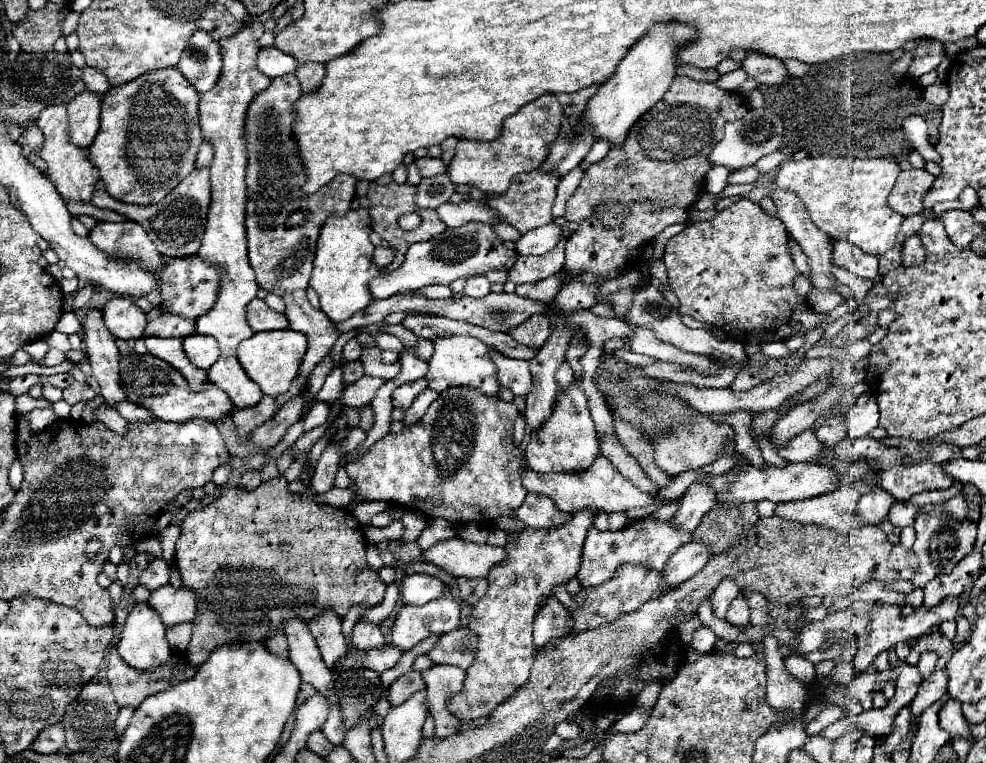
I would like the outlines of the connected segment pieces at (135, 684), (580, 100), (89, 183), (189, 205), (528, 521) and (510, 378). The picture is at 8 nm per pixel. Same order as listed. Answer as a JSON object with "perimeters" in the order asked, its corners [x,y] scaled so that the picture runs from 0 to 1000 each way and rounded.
{"perimeters":[[[[113,848],[111,858],[109,858],[109,890],[111,890],[111,898],[117,908],[117,916],[123,927],[127,924],[133,924],[133,927],[141,927],[143,919],[151,911],[157,911],[161,908],[163,903],[171,903],[175,900],[177,895],[184,895],[184,893],[190,893],[192,887],[198,885],[198,874],[192,872],[188,856],[175,856],[175,864],[163,874],[163,879],[149,879],[149,882],[143,882],[143,879],[135,879],[135,874],[131,874],[121,858],[119,858],[119,851]]],[[[599,111],[595,117],[587,117],[585,122],[567,122],[565,130],[573,145],[573,153],[587,153],[593,145],[593,135],[608,117],[608,111]]],[[[66,138],[48,140],[46,145],[42,145],[42,151],[38,156],[38,166],[44,172],[44,180],[46,180],[46,187],[44,187],[44,195],[42,195],[42,206],[48,214],[48,229],[50,229],[50,235],[54,235],[54,242],[58,245],[60,256],[66,263],[92,266],[92,258],[100,248],[100,242],[98,242],[100,240],[100,224],[96,224],[94,214],[90,214],[88,195],[76,193],[70,185],[70,164],[68,164]]],[[[212,219],[196,221],[175,250],[171,250],[171,256],[167,256],[167,261],[163,266],[151,269],[151,271],[139,271],[139,269],[127,269],[123,263],[115,263],[115,258],[111,258],[106,248],[98,250],[98,256],[94,258],[96,271],[115,274],[115,277],[127,282],[129,287],[141,292],[149,303],[151,313],[159,321],[163,334],[180,334],[180,337],[192,334],[192,332],[196,334],[204,324],[204,311],[206,311],[208,295],[210,295],[212,266],[214,266]]],[[[537,646],[530,657],[530,662],[524,667],[524,680],[528,680],[534,691],[547,696],[547,693],[561,693],[573,688],[581,675],[571,672],[563,664],[563,659],[555,649]]],[[[498,457],[498,465],[500,465],[500,476],[504,478],[508,505],[518,510],[522,520],[534,520],[541,510],[541,494],[537,486],[537,473],[516,471],[516,468],[510,468],[508,463],[500,460],[500,457]]]]}

